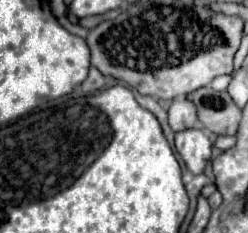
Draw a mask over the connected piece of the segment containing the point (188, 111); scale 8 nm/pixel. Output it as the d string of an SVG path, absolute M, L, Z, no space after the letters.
M180 96L170 104L168 110L170 116L170 126L174 132L178 130L186 130L192 126L198 126L198 118L196 118L196 106L188 96Z

